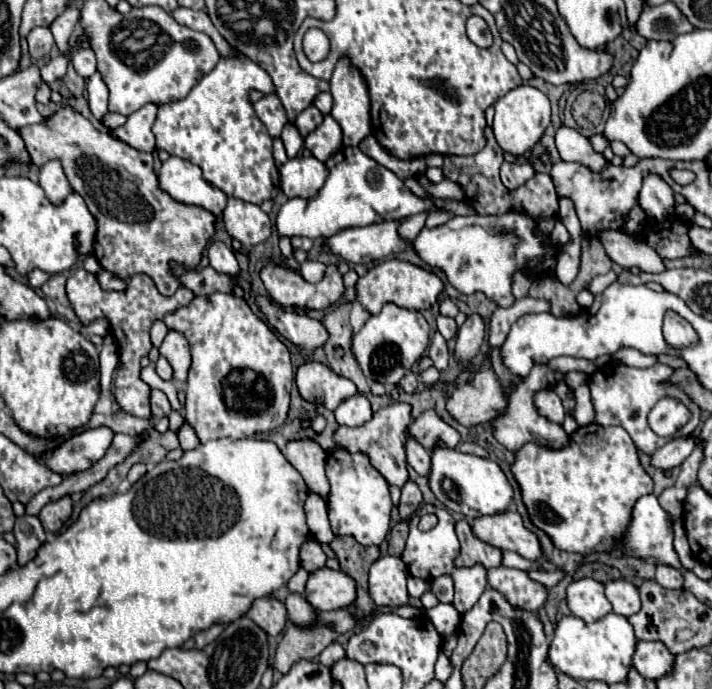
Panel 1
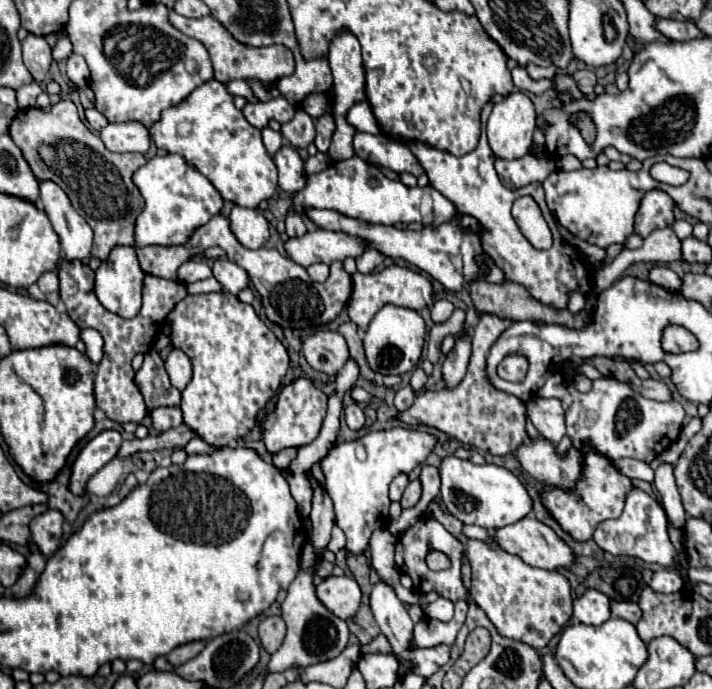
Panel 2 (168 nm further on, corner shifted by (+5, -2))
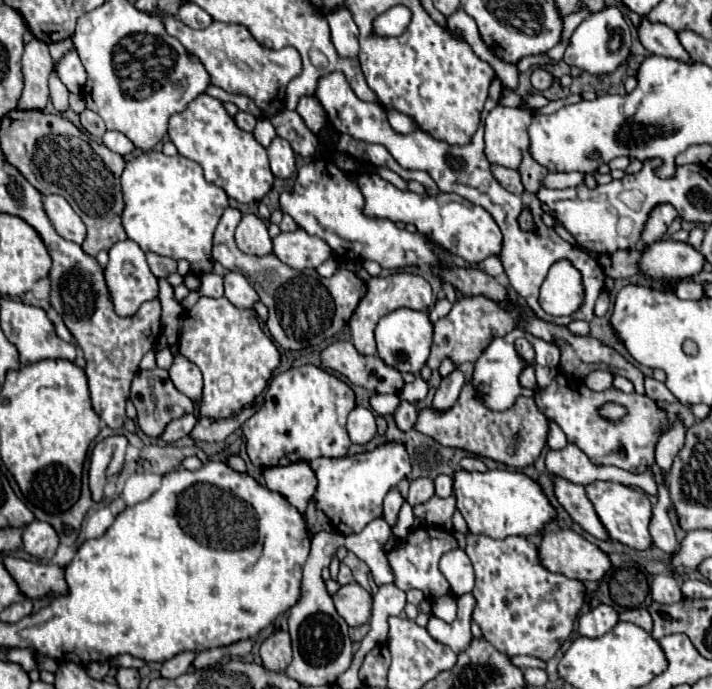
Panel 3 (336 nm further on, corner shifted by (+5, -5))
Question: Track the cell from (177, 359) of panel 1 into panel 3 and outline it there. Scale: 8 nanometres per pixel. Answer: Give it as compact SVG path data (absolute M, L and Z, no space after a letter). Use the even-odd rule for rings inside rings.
M176 355L168 373L180 393L190 397L192 401L198 401L202 393L202 373L192 361L188 361L184 355Z

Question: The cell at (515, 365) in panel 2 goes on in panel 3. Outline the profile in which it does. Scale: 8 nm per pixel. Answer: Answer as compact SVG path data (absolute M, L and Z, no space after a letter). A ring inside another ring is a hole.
M518 339L516 343L518 355L522 357L527 367L523 370L519 381L522 387L528 387L534 391L534 401L538 409L548 417L558 421L562 431L566 433L568 441L578 445L588 459L594 465L616 465L620 469L632 471L632 473L644 473L648 467L654 465L654 449L662 433L670 429L668 413L666 409L658 407L654 399L648 395L638 395L638 393L622 393L618 389L606 389L602 393L590 391L582 381L566 381L566 377L558 375L548 387L540 389L536 385L535 379L535 353L532 343L528 339ZM616 401L626 409L626 415L620 421L610 421L604 415L600 415L600 407L606 403Z

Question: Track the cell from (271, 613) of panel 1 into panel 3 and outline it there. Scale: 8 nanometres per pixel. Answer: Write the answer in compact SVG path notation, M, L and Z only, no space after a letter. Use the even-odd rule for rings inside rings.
M284 629L274 631L262 645L260 645L260 657L264 661L264 667L268 671L284 671L290 663L292 649L290 649L290 635Z

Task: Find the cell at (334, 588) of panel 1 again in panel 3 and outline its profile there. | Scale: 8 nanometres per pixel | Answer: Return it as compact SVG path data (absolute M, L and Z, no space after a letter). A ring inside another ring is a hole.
M358 583L342 585L332 595L332 599L334 599L338 615L350 627L358 627L358 625L370 621L370 615L372 615L372 595L366 589L362 589Z

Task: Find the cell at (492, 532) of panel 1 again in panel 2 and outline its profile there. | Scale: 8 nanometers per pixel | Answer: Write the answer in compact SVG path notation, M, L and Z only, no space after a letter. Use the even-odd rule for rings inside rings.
M526 516L516 524L496 530L494 538L506 552L520 556L528 566L536 566L536 568L544 568L544 570L558 570L558 568L568 568L576 562L574 550L550 526L538 522L532 516Z

